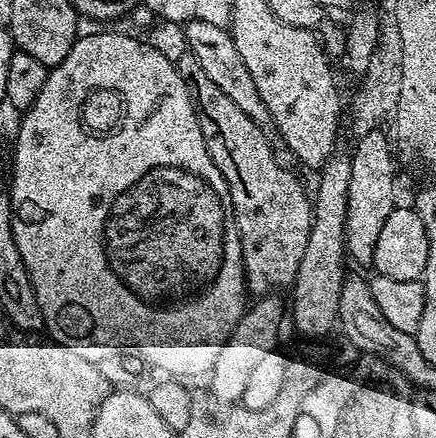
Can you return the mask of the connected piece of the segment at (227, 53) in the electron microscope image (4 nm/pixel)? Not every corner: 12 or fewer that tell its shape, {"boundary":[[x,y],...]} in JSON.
{"boundary":[[183,27],[202,72],[262,128],[270,112],[231,29]]}

